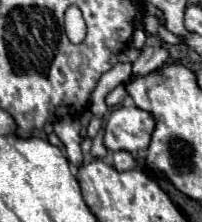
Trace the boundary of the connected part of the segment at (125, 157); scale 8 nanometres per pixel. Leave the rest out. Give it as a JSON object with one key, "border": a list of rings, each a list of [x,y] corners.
{"border":[[[116,151],[114,153],[114,169],[116,171],[130,171],[134,167],[136,167],[136,161],[128,151]]]}

